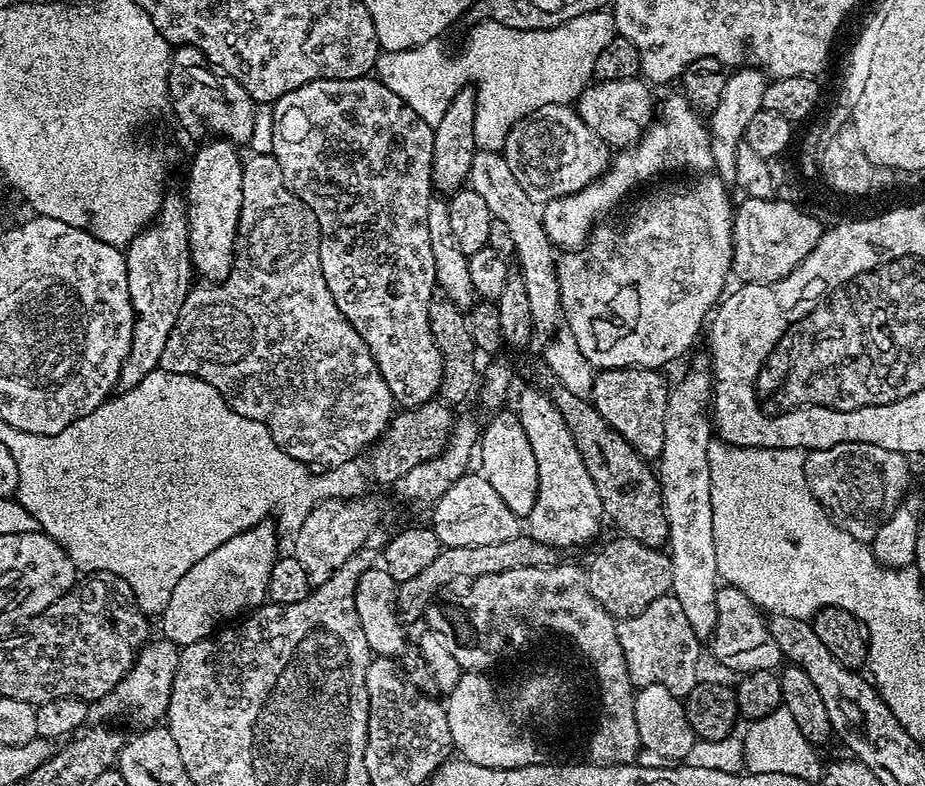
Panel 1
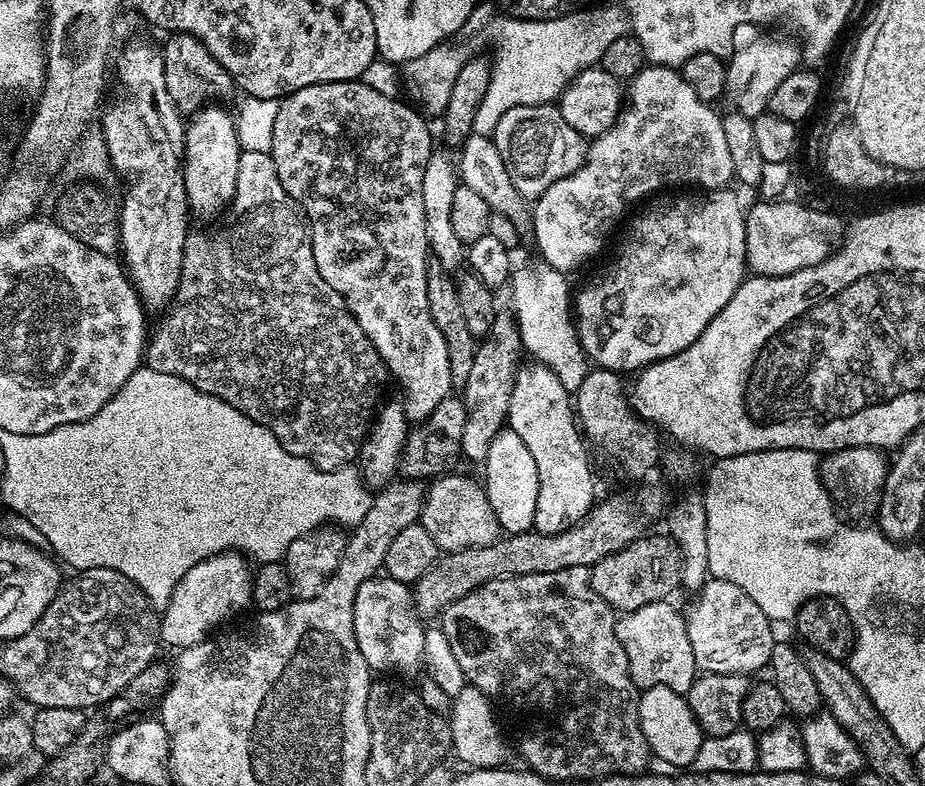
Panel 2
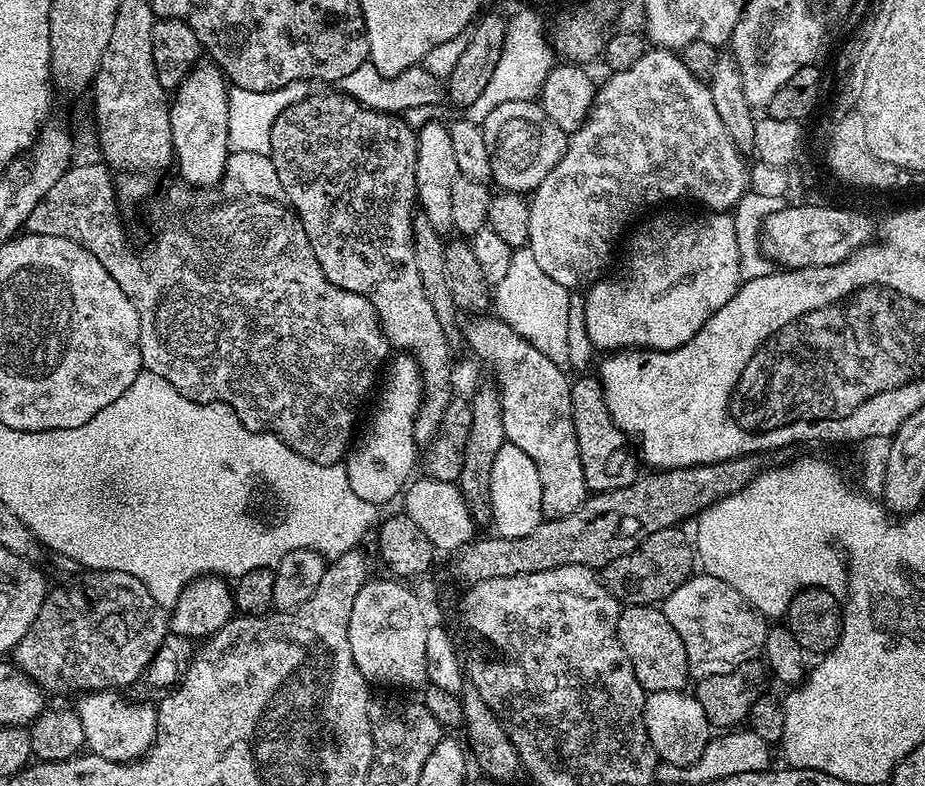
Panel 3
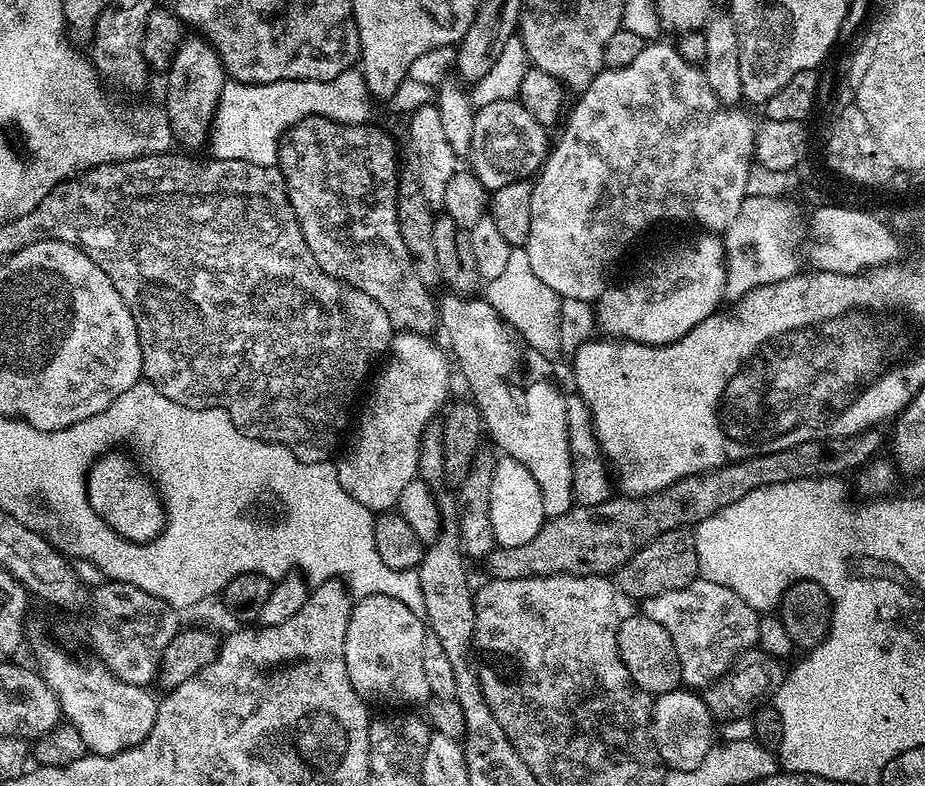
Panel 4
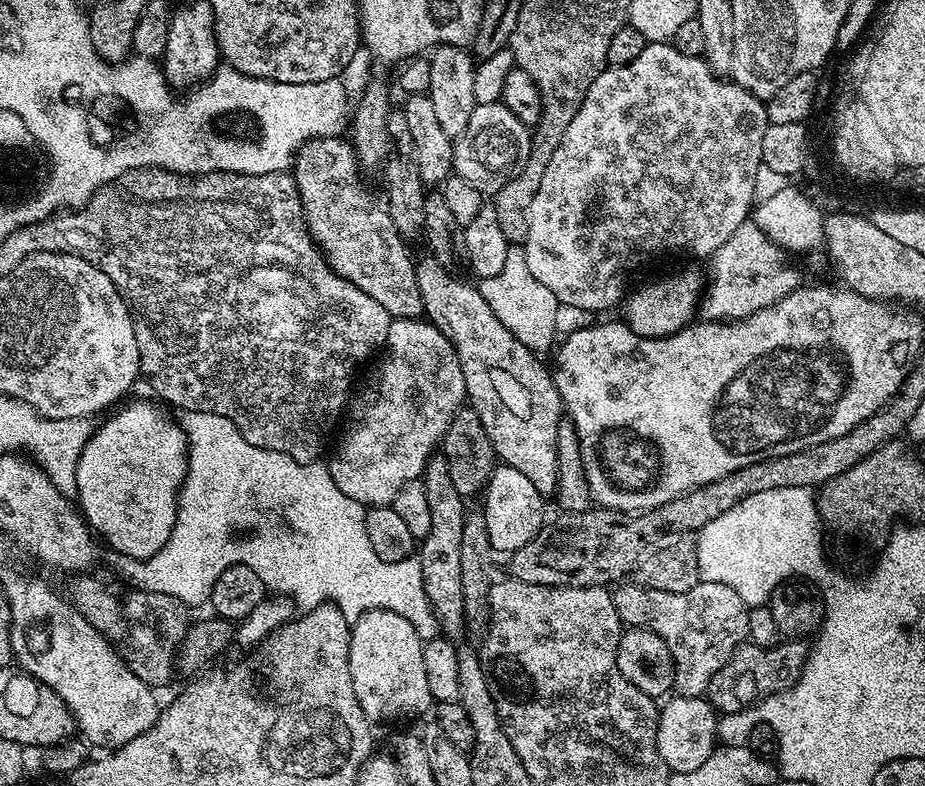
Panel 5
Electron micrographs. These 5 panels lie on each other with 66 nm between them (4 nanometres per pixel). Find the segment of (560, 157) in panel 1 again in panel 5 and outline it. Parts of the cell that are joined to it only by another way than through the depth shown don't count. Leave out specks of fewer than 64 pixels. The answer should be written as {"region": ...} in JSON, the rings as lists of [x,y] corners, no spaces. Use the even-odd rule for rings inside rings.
{"region":[[[477,104],[474,114],[470,114],[470,126],[466,126],[461,136],[455,137],[452,145],[452,170],[455,175],[466,178],[466,182],[470,182],[470,186],[474,186],[479,192],[495,194],[502,190],[506,182],[510,182],[510,178],[520,173],[522,166],[526,166],[531,149],[532,133],[529,125],[523,124],[505,104]]]}

